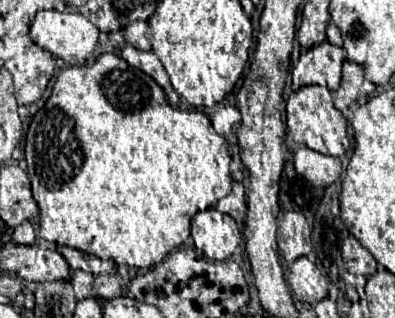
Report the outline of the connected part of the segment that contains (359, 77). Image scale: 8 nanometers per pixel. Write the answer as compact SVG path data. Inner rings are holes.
M343 62L343 82L337 92L333 92L335 108L345 110L361 95L375 91L375 85L363 76L363 68L355 62Z

